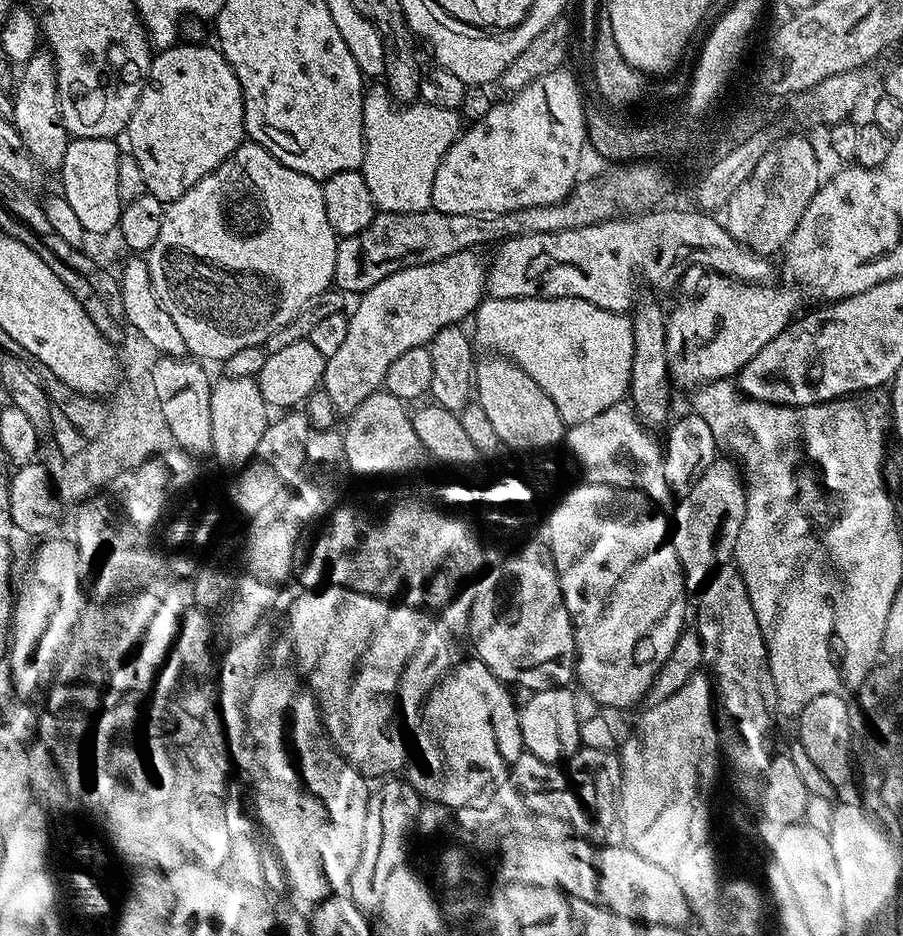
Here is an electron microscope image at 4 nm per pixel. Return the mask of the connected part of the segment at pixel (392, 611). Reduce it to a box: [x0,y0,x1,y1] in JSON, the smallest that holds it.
[286,586,453,777]

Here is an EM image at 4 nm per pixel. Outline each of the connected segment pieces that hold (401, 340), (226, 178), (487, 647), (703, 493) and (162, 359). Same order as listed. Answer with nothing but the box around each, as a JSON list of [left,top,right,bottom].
[[322,250,486,418],[146,142,337,362],[466,540,576,692],[670,458,746,590],[154,356,213,458]]

